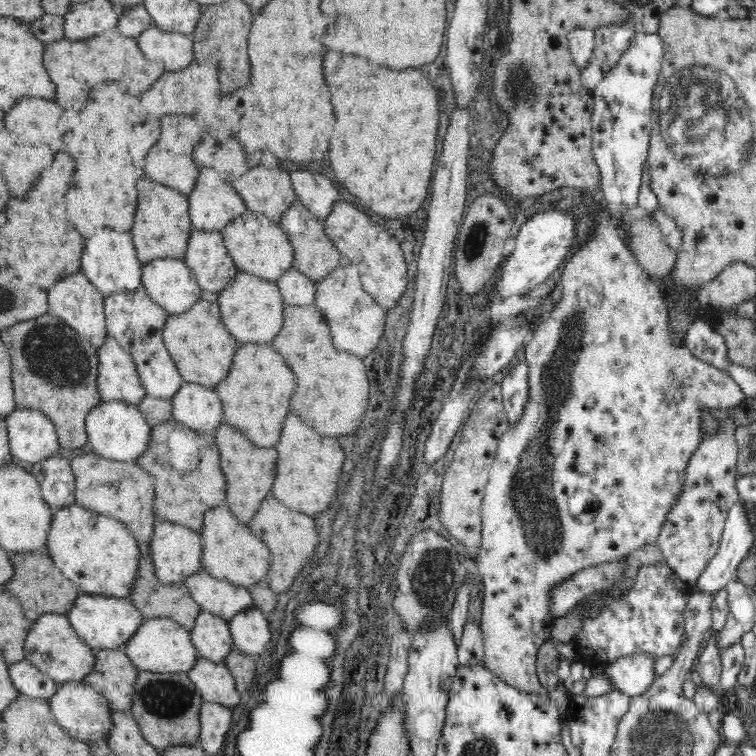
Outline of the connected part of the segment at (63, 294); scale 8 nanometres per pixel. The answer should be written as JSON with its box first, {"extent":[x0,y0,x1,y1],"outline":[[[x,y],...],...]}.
{"extent":[47,272,106,348],"outline":[[[76,272],[66,276],[64,280],[56,282],[47,289],[49,312],[56,315],[62,322],[72,327],[82,338],[88,339],[90,344],[100,348],[106,340],[105,298],[97,288],[86,278],[83,272]]]}

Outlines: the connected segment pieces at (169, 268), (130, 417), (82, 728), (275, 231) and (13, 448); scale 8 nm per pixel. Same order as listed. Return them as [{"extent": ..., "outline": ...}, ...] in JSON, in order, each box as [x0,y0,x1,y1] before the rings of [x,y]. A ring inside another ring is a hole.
[{"extent":[142,257,202,315],"outline":[[[159,257],[142,264],[142,284],[169,315],[180,315],[202,298],[199,284],[185,261]]]},{"extent":[84,400,151,462],"outline":[[[120,400],[102,401],[86,414],[84,420],[88,444],[93,452],[118,462],[135,462],[150,444],[151,425],[140,409]]]},{"extent":[49,681,111,744],"outline":[[[68,681],[58,684],[54,696],[49,698],[50,706],[55,722],[62,731],[67,731],[73,739],[78,739],[84,744],[90,740],[105,740],[111,728],[111,714],[109,703],[102,693],[96,691],[83,681]]]},{"extent":[221,209,294,282],"outline":[[[247,209],[231,220],[221,234],[228,254],[240,271],[275,282],[286,270],[292,268],[294,251],[287,235],[279,223],[270,220],[262,213]]]},{"extent":[6,408,61,467],"outline":[[[16,408],[6,418],[10,454],[31,467],[38,461],[57,456],[61,445],[56,427],[39,410]]]}]

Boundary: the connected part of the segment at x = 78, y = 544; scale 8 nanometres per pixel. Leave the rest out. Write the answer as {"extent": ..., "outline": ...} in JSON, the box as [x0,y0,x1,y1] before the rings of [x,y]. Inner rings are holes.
{"extent":[45,504,140,598],"outline":[[[70,504],[66,508],[53,510],[45,551],[49,553],[56,568],[60,569],[67,579],[77,584],[80,592],[129,598],[134,586],[135,573],[138,572],[140,550],[132,531],[118,519],[94,512],[78,504]]]}

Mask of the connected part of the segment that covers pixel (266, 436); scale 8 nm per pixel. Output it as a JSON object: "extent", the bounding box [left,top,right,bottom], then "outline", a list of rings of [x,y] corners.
{"extent":[213,343,296,448],"outline":[[[241,343],[232,358],[228,376],[213,388],[222,403],[224,422],[238,429],[257,447],[272,448],[278,444],[282,420],[288,414],[288,402],[296,390],[296,376],[271,345]]]}

